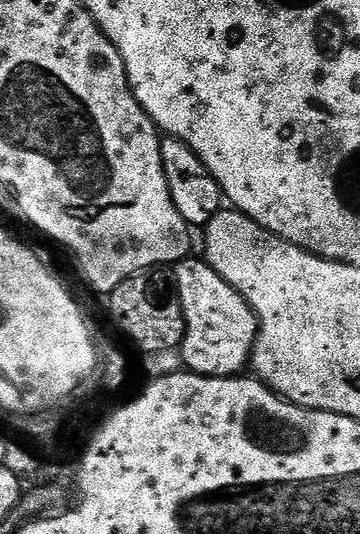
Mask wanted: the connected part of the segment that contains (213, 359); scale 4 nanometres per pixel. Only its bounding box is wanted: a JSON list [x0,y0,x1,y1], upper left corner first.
[174,257,256,377]

